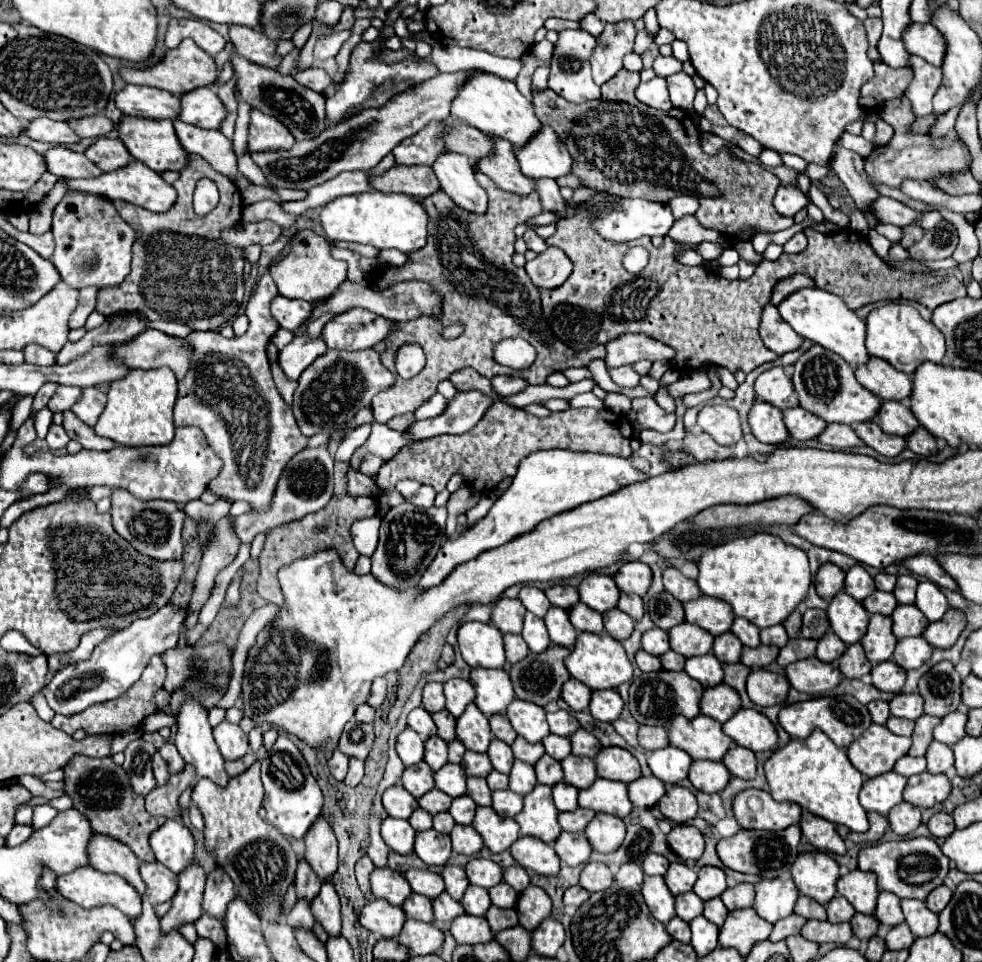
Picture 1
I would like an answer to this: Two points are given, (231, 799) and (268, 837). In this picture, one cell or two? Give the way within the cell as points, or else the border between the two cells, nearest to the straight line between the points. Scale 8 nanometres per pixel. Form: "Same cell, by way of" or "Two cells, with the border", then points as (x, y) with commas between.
Same cell, by way of (250, 814)

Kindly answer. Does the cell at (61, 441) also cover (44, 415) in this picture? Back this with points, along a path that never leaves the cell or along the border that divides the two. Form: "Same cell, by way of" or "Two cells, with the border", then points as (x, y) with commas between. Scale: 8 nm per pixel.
Two cells, with the border (45, 439), (47, 437), (49, 428), (54, 423)

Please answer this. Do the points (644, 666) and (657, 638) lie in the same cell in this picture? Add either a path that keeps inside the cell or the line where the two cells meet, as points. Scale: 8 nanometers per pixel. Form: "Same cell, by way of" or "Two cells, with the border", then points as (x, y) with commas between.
Two cells, with the border (641, 649), (643, 649), (645, 652), (648, 652), (649, 654), (653, 654), (653, 656), (659, 657)

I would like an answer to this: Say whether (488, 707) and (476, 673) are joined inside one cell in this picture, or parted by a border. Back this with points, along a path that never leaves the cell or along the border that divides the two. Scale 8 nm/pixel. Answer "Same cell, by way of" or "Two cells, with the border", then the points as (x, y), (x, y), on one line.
Same cell, by way of (492, 703)

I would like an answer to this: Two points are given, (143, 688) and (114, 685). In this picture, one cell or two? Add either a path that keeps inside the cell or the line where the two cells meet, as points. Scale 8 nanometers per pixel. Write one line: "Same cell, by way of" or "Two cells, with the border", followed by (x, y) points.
Two cells, with the border (56, 713), (67, 717), (76, 716), (82, 714), (87, 708), (122, 696), (142, 676), (148, 661), (153, 656), (160, 655)

